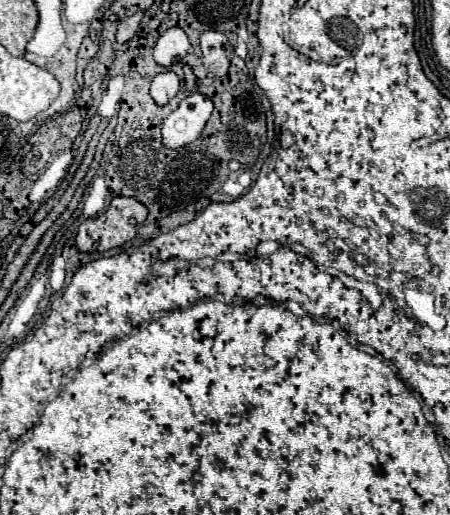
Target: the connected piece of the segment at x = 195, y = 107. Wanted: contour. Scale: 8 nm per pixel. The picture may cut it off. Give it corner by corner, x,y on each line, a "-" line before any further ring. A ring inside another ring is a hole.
192,93
184,97
180,107
170,113
162,123
162,145
168,149
178,149
196,141
212,109
212,101
202,93

